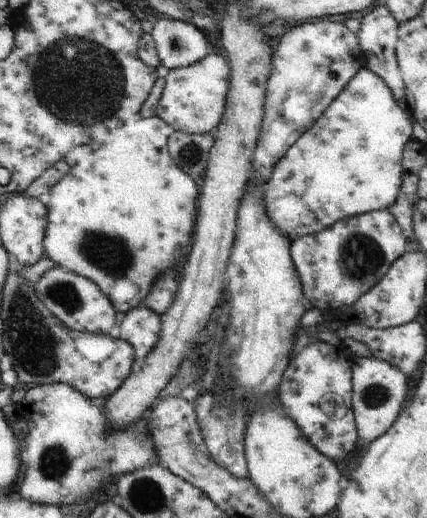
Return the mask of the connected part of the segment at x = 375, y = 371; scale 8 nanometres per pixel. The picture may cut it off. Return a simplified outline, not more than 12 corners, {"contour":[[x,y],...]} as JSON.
{"contour":[[352,358],[358,439],[397,418],[411,380],[383,360]]}

